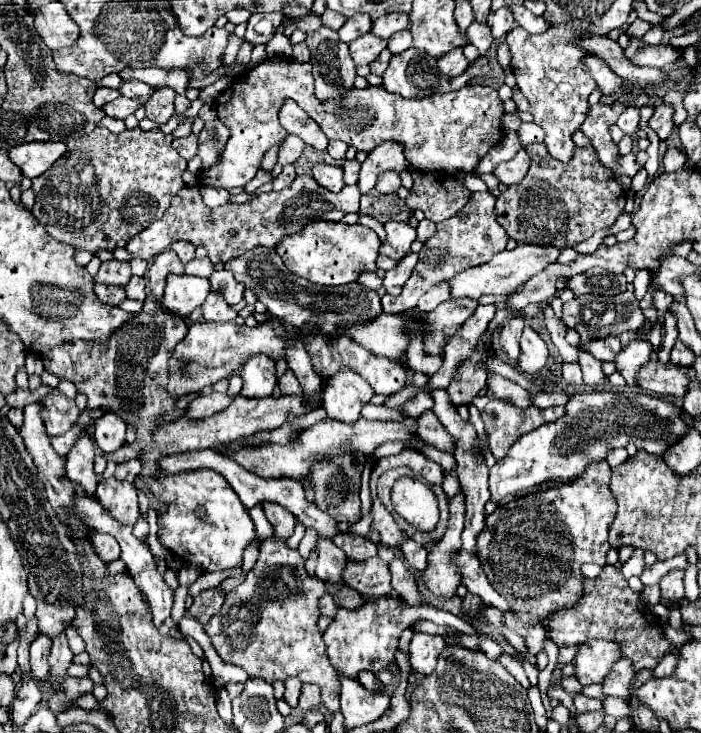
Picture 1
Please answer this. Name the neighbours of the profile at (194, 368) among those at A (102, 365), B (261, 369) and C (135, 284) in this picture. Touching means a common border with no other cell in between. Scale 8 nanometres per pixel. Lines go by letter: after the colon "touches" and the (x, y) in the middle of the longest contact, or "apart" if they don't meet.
A: touches (168, 363)
B: touches (256, 355)
C: apart

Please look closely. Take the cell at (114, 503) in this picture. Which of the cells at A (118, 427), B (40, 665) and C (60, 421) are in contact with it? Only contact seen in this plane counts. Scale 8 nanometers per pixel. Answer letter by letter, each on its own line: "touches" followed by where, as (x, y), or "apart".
A: apart
B: apart
C: apart

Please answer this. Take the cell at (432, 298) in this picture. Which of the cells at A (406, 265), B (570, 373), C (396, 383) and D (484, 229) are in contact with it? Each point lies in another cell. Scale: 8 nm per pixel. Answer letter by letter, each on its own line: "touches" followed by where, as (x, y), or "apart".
A: apart
B: apart
C: apart
D: touches (430, 288)

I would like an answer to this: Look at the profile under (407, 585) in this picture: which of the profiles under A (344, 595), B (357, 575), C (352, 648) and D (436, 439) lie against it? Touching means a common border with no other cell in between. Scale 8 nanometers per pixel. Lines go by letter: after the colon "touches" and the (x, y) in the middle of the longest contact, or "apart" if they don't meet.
A: apart
B: touches (390, 578)
C: touches (411, 604)
D: apart

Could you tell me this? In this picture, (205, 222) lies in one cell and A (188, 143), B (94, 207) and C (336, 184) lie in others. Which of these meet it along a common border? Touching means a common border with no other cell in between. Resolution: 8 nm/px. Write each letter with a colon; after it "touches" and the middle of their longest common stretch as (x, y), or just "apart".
A: apart
B: touches (138, 232)
C: touches (326, 188)

